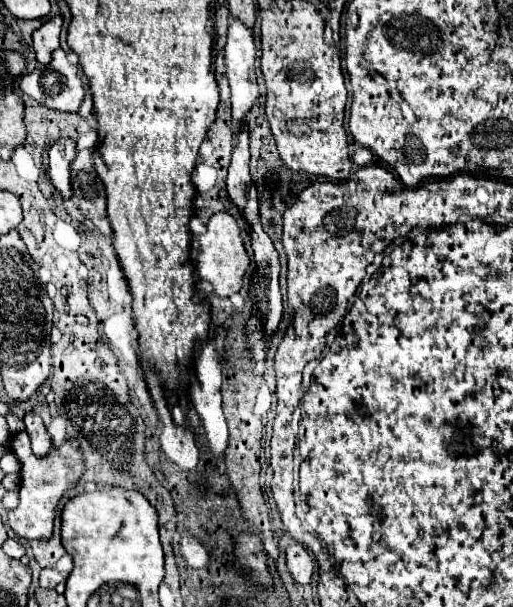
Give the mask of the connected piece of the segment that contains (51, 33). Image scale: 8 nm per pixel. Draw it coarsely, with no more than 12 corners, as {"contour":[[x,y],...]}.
{"contour":[[53,16],[33,32],[37,62],[49,64],[59,48],[63,18]]}

